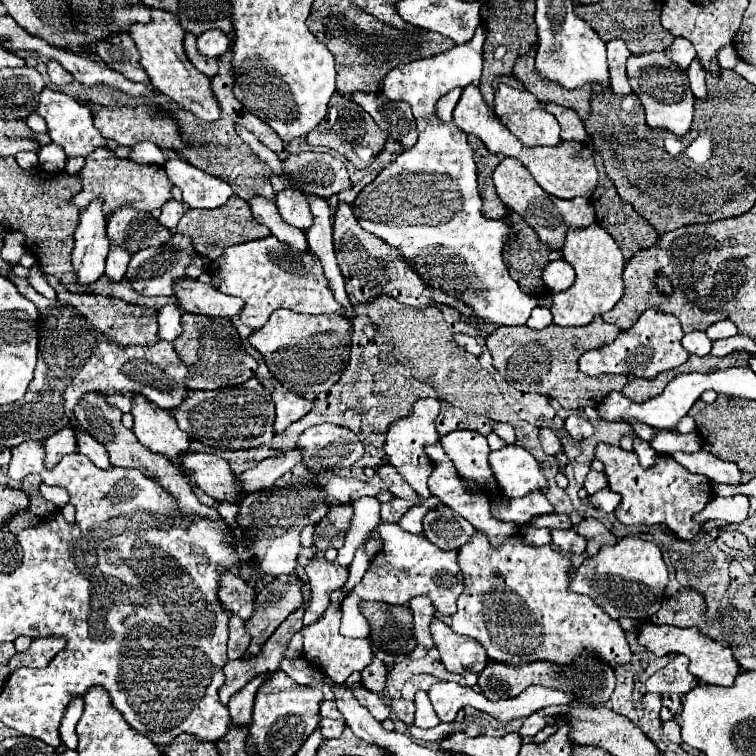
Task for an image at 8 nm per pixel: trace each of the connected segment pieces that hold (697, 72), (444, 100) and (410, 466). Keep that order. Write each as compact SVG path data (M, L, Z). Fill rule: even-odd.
M695 57L687 69L687 75L689 75L689 83L691 83L691 89L693 89L693 95L703 99L707 95L707 87L705 87L705 71L703 71L703 65L699 61L699 57Z
M455 87L455 89L451 89L447 95L443 95L437 101L437 117L441 117L443 121L451 121L453 119L451 115L453 115L453 109L455 109L459 97L461 97L461 91L463 91L463 87Z
M419 399L413 407L413 415L403 417L401 421L395 421L389 431L387 431L387 441L385 441L385 453L387 461L401 473L401 477L417 491L421 501L429 497L427 489L427 477L431 475L431 463L427 463L427 455L423 453L425 445L433 445L439 441L437 429L435 429L435 419L439 415L439 401L437 399Z

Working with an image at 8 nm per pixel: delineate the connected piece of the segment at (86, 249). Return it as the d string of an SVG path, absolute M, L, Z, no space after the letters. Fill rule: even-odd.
M97 197L79 213L79 225L75 229L73 267L79 283L91 285L103 275L107 251L107 217L103 213L103 199Z

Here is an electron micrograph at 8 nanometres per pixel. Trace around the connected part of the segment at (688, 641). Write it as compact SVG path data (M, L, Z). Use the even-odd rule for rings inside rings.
M643 625L639 629L639 643L643 647L647 647L649 651L653 651L657 657L661 655L669 655L673 653L683 653L689 657L689 671L703 683L711 683L711 685L731 685L735 681L735 675L741 671L739 663L735 661L731 649L715 643L711 637L703 635L699 629L681 629L681 627L657 627L657 625Z

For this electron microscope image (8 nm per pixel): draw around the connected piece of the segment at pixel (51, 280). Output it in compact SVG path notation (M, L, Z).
M45 273L45 279L57 291L59 299L63 299L63 301L71 303L73 307L77 307L101 333L115 339L119 345L153 345L153 343L159 341L159 337L157 337L157 311L155 309L127 305L121 299L101 297L101 295L93 295L93 293L77 293L75 295L75 293L69 293L65 289L65 285L59 283L57 277Z

